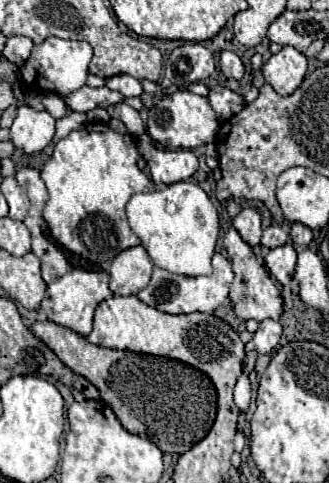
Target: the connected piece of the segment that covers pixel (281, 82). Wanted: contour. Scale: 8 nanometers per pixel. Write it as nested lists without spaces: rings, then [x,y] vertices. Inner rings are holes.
[[[285,45],[279,53],[269,57],[261,71],[265,75],[265,81],[273,85],[279,95],[291,95],[305,77],[307,57],[291,45]]]

